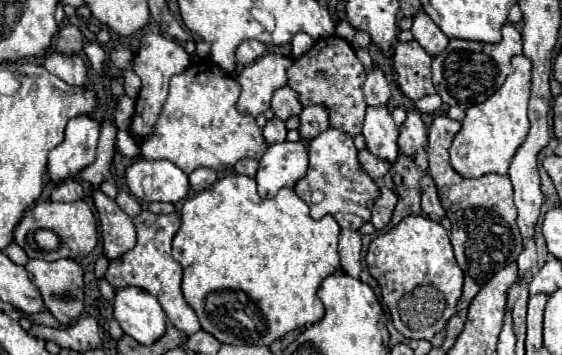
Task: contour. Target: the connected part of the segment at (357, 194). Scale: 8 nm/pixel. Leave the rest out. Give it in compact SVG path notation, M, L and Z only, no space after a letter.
M330 127L310 141L308 153L308 173L296 184L294 191L310 205L310 215L314 219L332 215L340 227L358 231L366 221L370 221L370 209L376 199L378 185L360 167L352 137L342 129Z

